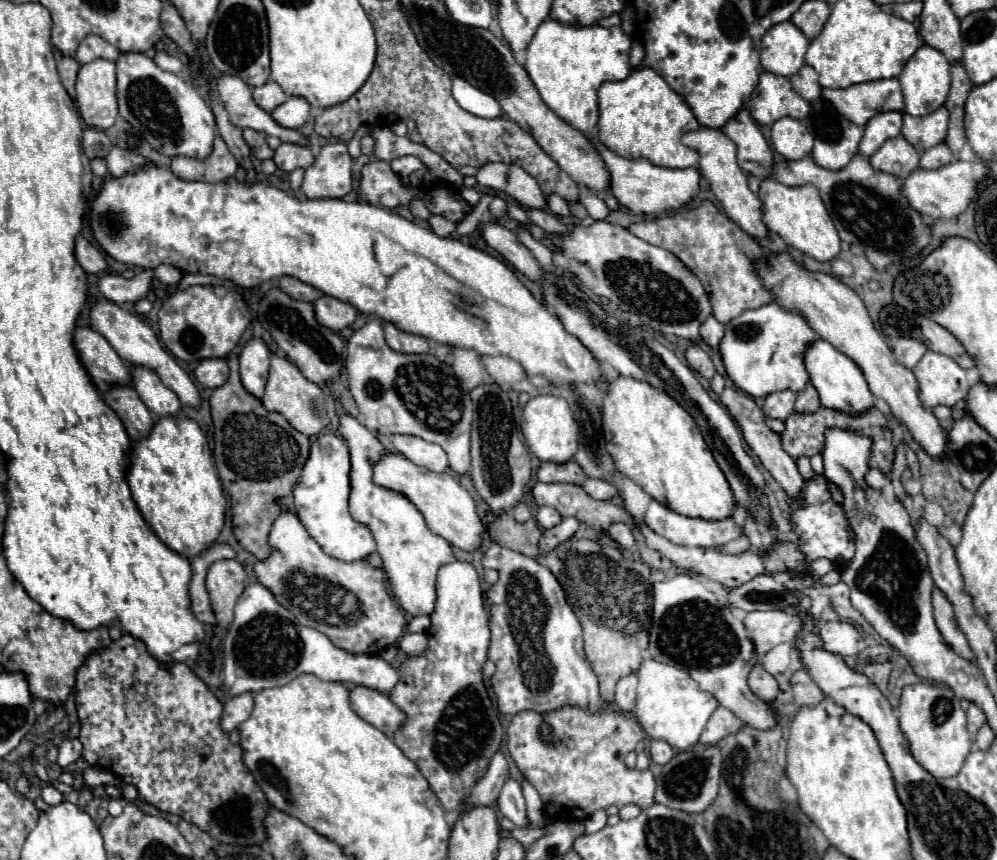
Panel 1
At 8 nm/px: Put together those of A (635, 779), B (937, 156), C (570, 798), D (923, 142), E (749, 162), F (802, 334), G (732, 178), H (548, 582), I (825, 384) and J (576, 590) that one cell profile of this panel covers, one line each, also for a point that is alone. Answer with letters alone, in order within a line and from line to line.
A C
B
D
E
F
G
H
I
J

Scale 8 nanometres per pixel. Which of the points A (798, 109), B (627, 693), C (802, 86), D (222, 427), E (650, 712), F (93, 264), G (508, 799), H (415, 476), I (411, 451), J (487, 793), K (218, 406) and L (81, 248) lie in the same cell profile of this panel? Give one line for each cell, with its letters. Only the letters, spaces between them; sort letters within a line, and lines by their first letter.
A
B
C
D K
E
F L
G
H
I
J

